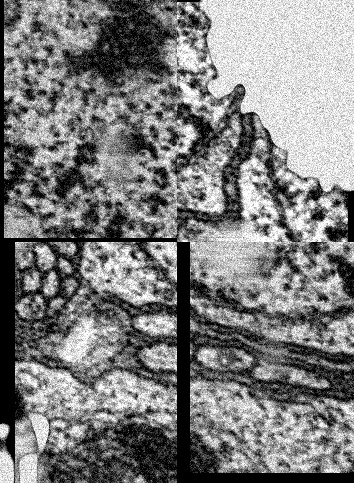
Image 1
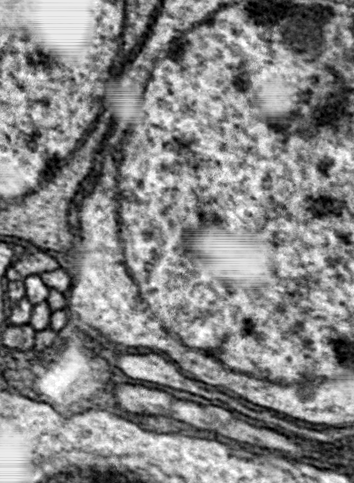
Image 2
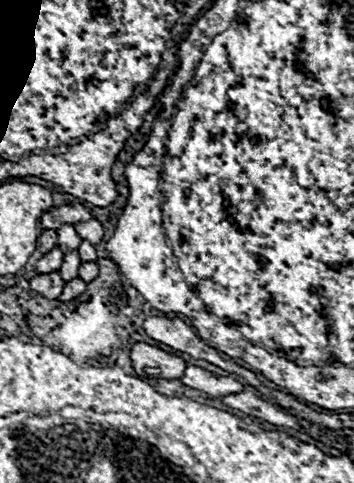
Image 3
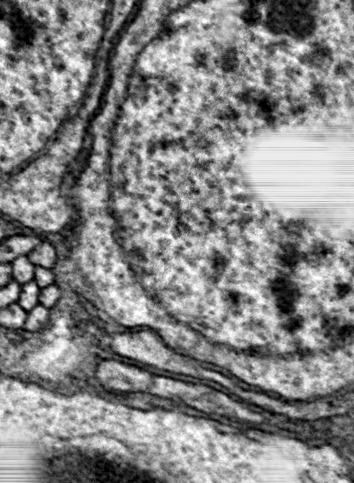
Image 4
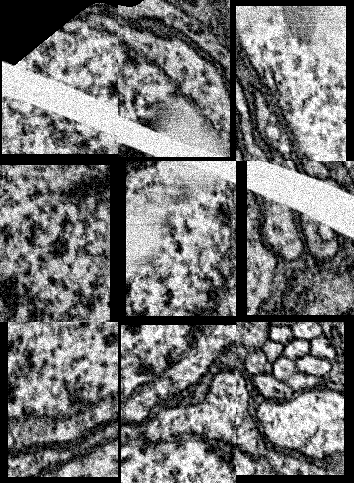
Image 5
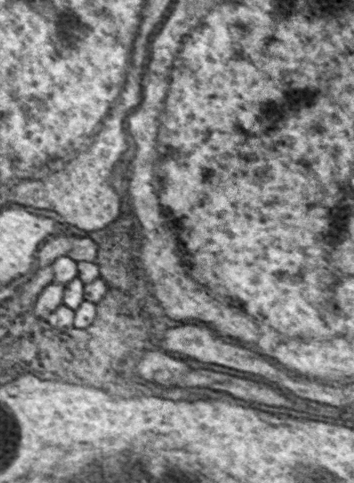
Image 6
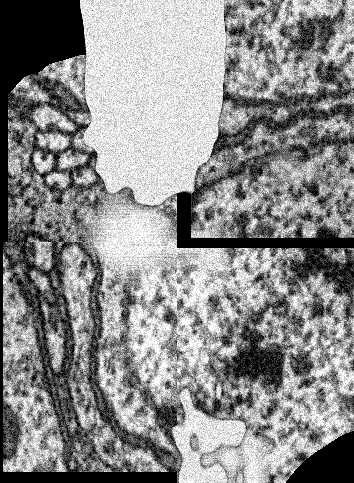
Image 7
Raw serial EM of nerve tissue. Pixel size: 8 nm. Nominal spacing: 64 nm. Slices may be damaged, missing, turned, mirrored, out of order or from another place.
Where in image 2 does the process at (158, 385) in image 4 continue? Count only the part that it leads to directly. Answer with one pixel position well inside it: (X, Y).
(186, 412)

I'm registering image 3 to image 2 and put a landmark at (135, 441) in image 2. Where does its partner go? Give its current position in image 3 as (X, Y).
(146, 401)

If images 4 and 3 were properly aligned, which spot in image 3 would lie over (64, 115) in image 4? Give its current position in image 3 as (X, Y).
(129, 93)

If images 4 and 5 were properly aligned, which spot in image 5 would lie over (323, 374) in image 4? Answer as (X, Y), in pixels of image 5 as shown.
(180, 55)

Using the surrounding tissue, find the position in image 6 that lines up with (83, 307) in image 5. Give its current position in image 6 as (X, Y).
(246, 151)

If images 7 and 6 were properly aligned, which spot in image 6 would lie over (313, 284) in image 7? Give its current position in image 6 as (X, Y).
(293, 122)

